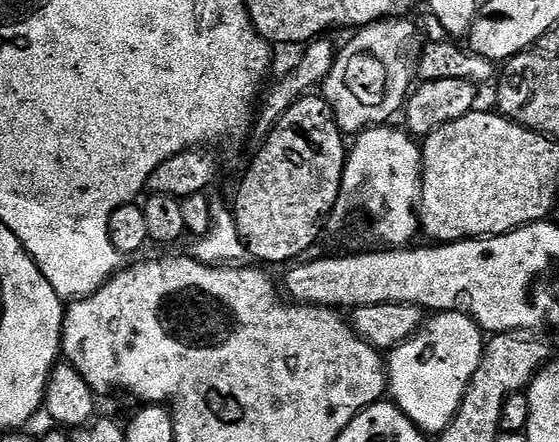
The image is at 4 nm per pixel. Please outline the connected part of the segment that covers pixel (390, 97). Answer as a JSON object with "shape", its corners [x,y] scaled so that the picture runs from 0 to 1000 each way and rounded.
{"shape":[[[710,38],[685,45],[678,57],[660,57],[639,68],[637,79],[614,109],[606,109],[596,154],[581,174],[576,190],[576,219],[590,238],[601,278],[610,299],[642,301],[657,296],[660,287],[676,287],[696,276],[701,258],[714,253],[725,240],[733,213],[730,197],[730,104],[744,79],[744,61],[735,52],[735,41]]]}

